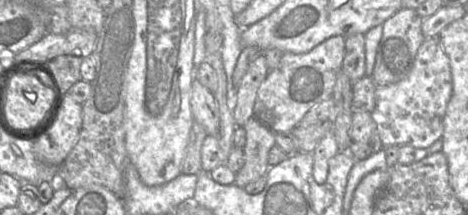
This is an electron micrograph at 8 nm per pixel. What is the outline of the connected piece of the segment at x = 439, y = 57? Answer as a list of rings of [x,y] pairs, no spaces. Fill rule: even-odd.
[[[440,37],[427,38],[418,49],[413,65],[403,80],[376,87],[376,106],[371,115],[384,148],[411,145],[426,149],[441,139],[452,89],[450,59],[442,47]]]

